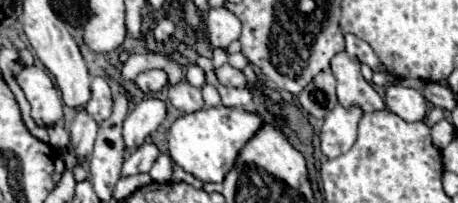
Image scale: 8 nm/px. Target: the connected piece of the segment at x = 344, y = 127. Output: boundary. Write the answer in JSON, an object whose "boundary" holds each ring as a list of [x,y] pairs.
{"boundary":[[[336,105],[332,109],[332,113],[324,119],[320,147],[328,159],[334,159],[334,157],[346,153],[354,145],[358,121],[362,119],[362,115],[364,113],[360,111],[360,107]]]}

